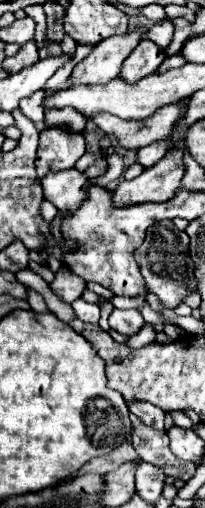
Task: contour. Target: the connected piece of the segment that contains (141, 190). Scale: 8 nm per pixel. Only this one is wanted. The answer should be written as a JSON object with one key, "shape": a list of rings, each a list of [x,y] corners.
{"shape":[[[172,150],[154,166],[144,168],[144,172],[134,180],[120,182],[112,192],[112,202],[116,208],[146,204],[146,202],[164,202],[172,198],[172,192],[180,186],[184,176],[182,152]]]}

